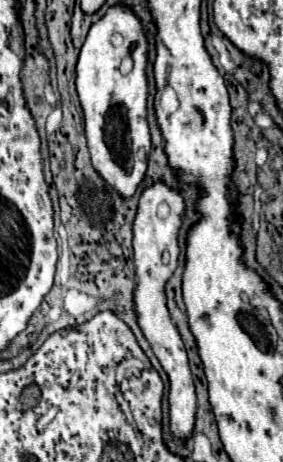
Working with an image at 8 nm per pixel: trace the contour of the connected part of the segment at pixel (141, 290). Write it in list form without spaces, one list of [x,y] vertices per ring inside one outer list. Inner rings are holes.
[[[156,180],[148,188],[144,188],[140,194],[138,210],[136,210],[136,218],[134,218],[134,240],[132,240],[134,264],[136,264],[136,276],[138,276],[138,288],[134,290],[138,324],[146,336],[146,340],[150,342],[156,358],[160,360],[164,372],[168,374],[168,380],[170,380],[170,392],[168,392],[170,432],[176,440],[182,440],[182,442],[186,442],[194,432],[196,394],[194,394],[194,382],[192,382],[188,356],[186,356],[182,338],[166,310],[164,284],[178,266],[178,256],[180,256],[178,234],[180,234],[180,226],[184,222],[184,214],[186,214],[186,202],[184,202],[182,192],[178,188],[164,184],[162,180]]]

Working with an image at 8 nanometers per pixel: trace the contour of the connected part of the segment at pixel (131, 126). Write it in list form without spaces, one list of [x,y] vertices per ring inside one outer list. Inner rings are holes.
[[[110,6],[106,14],[88,30],[76,66],[76,92],[84,110],[86,138],[92,164],[98,174],[124,196],[132,196],[146,172],[150,152],[148,130],[148,36],[142,20],[132,6]],[[124,56],[132,56],[134,68],[130,74],[120,72]]]

